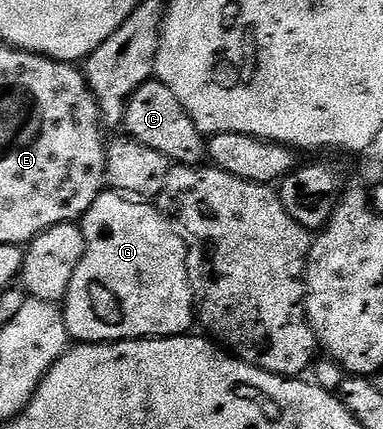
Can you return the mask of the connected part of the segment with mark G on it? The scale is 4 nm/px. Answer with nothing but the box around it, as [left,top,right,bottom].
[64,192,196,343]

